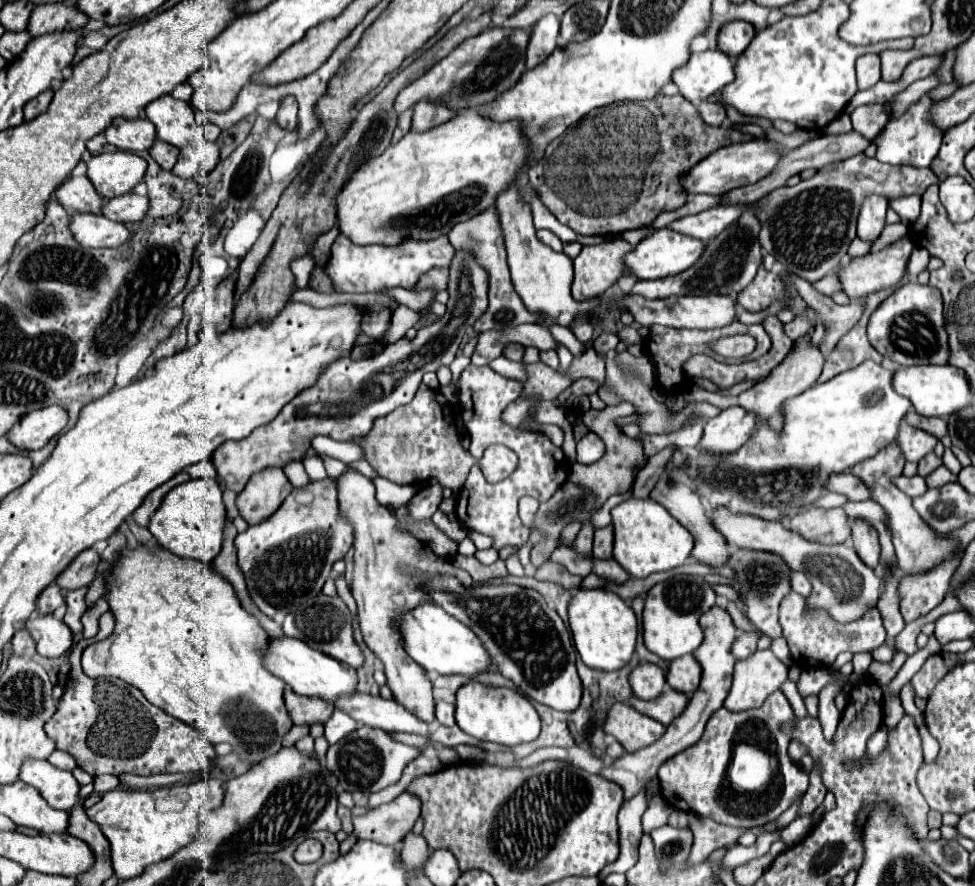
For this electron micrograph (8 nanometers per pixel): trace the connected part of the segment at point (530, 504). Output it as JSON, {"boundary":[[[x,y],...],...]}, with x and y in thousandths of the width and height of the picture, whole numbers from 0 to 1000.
{"boundary":[[[541,561],[532,567],[532,582],[539,594],[546,594],[546,585],[552,576],[552,565],[546,561]]]}

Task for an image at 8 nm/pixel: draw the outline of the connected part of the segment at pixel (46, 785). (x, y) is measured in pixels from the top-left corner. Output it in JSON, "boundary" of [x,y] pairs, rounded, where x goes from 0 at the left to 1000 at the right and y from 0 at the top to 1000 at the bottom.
{"boundary":[[[27,856],[21,867],[21,880],[35,887],[43,901],[59,914],[72,914],[80,905],[80,883],[72,871],[59,869],[49,858]]]}

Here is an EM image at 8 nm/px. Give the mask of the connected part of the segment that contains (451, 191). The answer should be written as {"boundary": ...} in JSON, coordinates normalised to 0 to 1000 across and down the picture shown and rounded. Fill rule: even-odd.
{"boundary":[[[492,122],[474,124],[462,138],[437,149],[421,147],[404,165],[398,165],[398,169],[394,169],[390,176],[373,183],[365,196],[359,196],[357,205],[345,221],[349,264],[371,278],[406,278],[418,269],[445,271],[453,264],[459,264],[470,251],[478,251],[503,235],[509,226],[509,219],[529,205],[533,190],[542,183],[544,169],[531,138],[511,140],[496,133],[490,124]]]}

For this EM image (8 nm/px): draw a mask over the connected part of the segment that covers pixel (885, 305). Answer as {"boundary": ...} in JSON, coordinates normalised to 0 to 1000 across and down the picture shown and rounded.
{"boundary":[[[931,318],[919,325],[892,357],[890,384],[905,400],[923,413],[972,411],[972,377],[968,370],[966,332],[956,323]]]}

